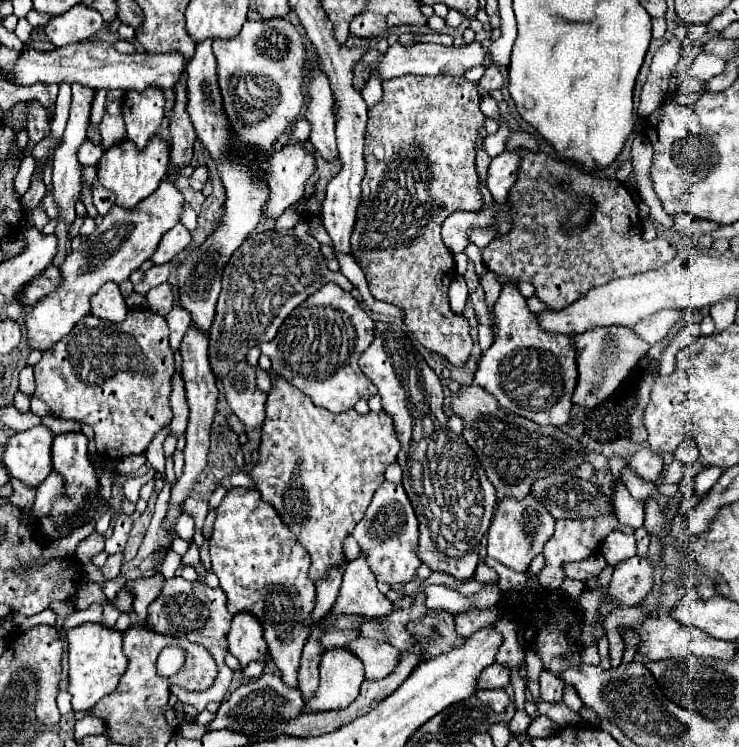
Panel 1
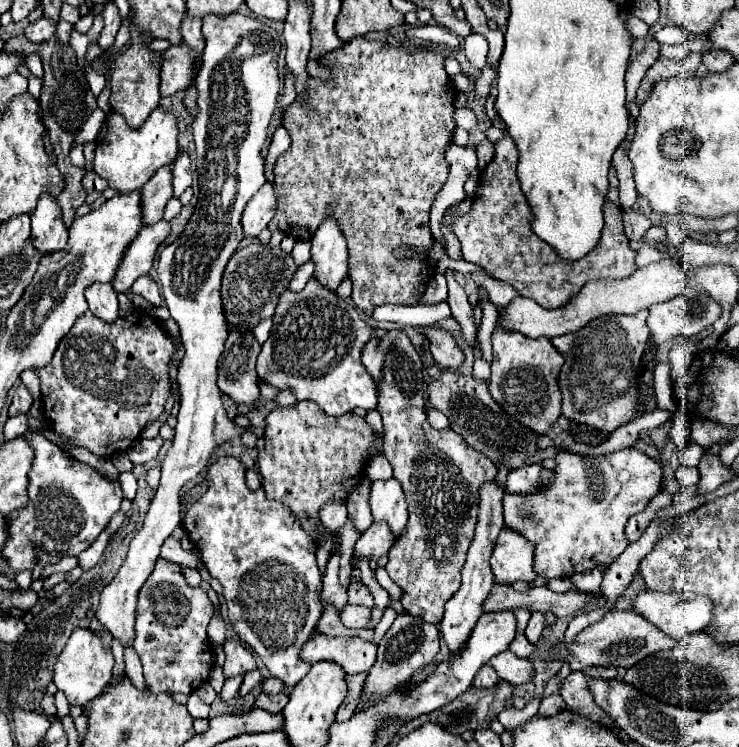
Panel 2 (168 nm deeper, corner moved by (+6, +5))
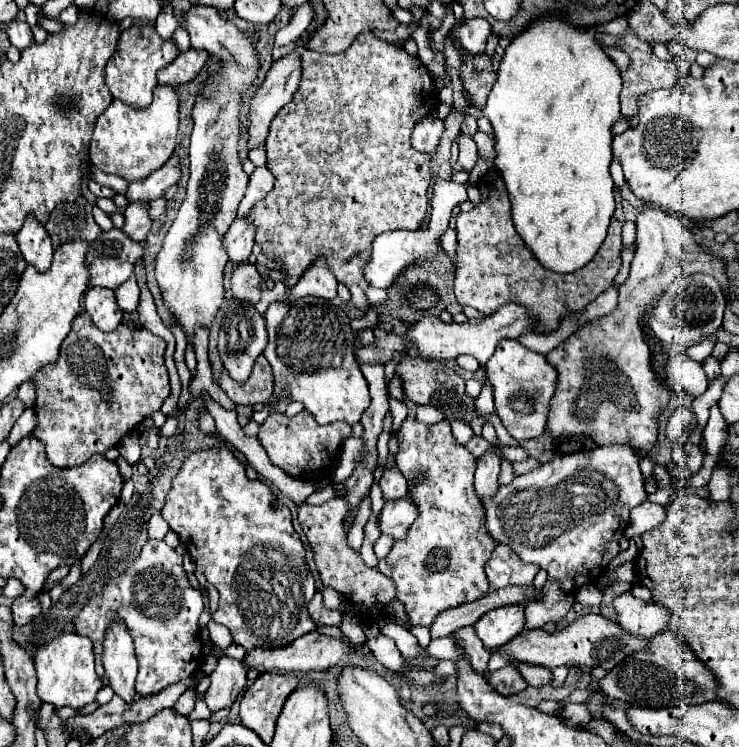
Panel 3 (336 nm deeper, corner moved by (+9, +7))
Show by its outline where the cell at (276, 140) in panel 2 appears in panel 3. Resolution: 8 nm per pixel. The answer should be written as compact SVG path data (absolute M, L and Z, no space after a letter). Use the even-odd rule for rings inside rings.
M255 168L255 172L249 176L249 186L245 192L245 198L241 200L239 208L237 208L237 216L247 216L251 206L259 200L263 200L267 196L267 192L271 192L273 188L273 174L269 174L269 170L263 168Z

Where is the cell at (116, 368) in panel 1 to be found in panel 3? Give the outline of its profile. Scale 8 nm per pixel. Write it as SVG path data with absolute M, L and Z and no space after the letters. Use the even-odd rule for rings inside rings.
M87 312L77 314L73 328L61 346L57 362L43 366L31 378L37 392L37 426L31 434L45 444L47 460L59 468L81 466L93 454L105 454L109 448L117 446L125 434L135 430L135 426L139 426L149 414L159 410L171 392L163 354L165 342L141 326L129 328L119 324L113 332L101 332L97 326L93 326Z

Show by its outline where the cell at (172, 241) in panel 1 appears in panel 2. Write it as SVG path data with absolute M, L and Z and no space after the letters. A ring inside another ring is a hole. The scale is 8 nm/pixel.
M166 220L144 226L138 232L136 240L128 246L128 252L124 254L124 260L112 280L112 286L116 292L126 292L136 282L138 276L144 276L150 272L154 254L168 234L170 234L170 222Z

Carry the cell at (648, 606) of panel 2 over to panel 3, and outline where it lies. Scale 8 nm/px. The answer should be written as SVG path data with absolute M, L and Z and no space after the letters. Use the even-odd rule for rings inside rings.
M631 592L617 596L613 600L613 608L617 612L619 626L637 638L651 638L669 622L667 610L661 610L659 604L637 600Z

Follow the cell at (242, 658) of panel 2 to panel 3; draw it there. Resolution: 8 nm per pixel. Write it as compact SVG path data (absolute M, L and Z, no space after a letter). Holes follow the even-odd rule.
M229 656L219 658L215 672L209 676L211 686L203 696L203 702L211 712L233 706L233 702L243 692L243 686L247 682L245 670L247 670L245 664L235 658L229 658Z

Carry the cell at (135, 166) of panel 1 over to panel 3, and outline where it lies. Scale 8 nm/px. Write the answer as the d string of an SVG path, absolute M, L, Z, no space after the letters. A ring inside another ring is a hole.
M157 86L153 102L145 110L137 110L121 100L113 100L109 108L97 118L89 156L91 164L105 174L117 174L127 182L141 180L161 168L175 150L179 124L179 100L173 86Z

